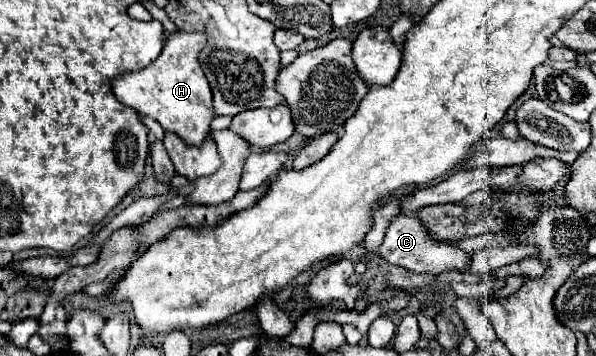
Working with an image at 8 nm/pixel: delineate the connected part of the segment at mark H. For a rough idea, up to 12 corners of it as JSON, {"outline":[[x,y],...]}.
{"outline":[[204,32],[112,80],[122,104],[198,146],[214,112]]}

